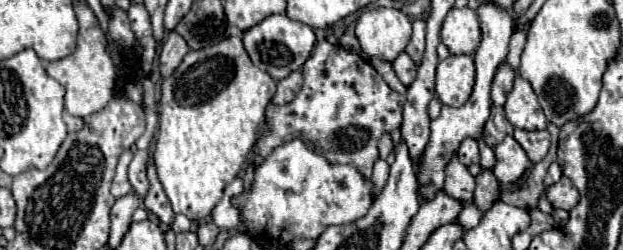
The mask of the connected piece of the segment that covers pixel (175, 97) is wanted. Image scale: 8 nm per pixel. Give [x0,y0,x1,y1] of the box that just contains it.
[152,37,276,221]

